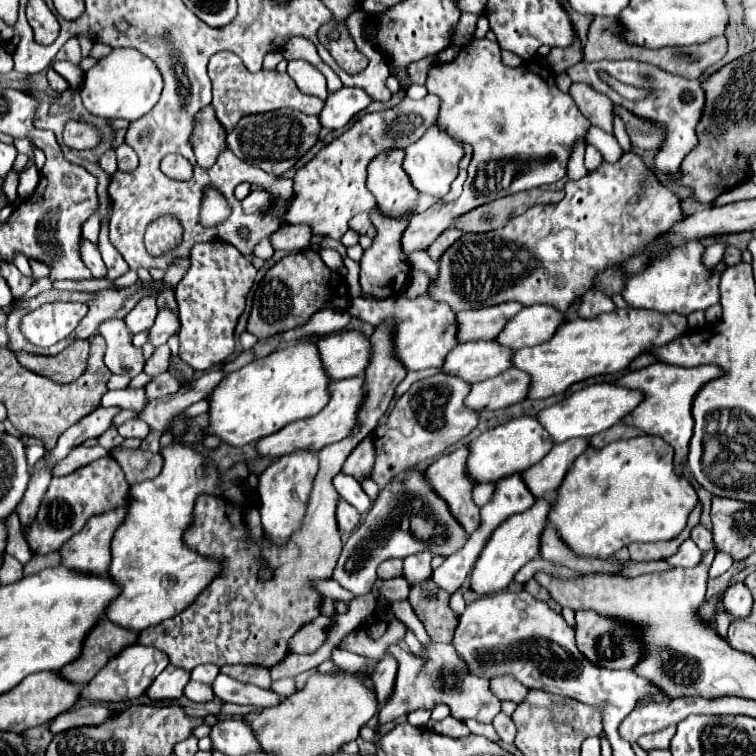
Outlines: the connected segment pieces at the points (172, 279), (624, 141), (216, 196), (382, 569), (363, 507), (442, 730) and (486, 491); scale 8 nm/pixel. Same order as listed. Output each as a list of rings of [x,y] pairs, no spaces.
[[[189,258],[177,259],[166,271],[162,281],[175,288],[190,267]]]
[[[614,113],[614,136],[620,144],[620,147],[628,153],[628,151],[630,151],[630,140],[626,133],[623,121],[616,113]]]
[[[212,185],[204,189],[204,199],[200,205],[200,223],[204,227],[214,227],[230,215],[231,209],[223,195]]]
[[[380,563],[378,567],[378,577],[380,579],[392,579],[402,575],[402,563]]]
[[[338,473],[338,475],[334,477],[334,487],[336,487],[338,495],[340,495],[344,501],[348,501],[352,507],[358,509],[358,513],[368,511],[370,499],[368,499],[368,495],[362,491],[360,483],[358,483],[352,475]]]
[[[446,717],[446,719],[442,719],[442,721],[430,719],[426,727],[428,727],[430,731],[434,731],[434,733],[448,735],[448,737],[458,737],[458,739],[470,735],[470,729],[468,729],[462,721],[458,721],[458,719],[454,719],[454,717]]]
[[[492,483],[490,485],[476,485],[474,487],[474,503],[478,505],[478,507],[482,507],[486,501],[488,501],[488,497],[492,497]]]

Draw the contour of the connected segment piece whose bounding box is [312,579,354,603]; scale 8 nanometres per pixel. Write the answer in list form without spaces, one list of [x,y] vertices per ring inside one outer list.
[[[316,579],[316,583],[312,583],[312,587],[318,593],[328,595],[328,597],[334,597],[334,599],[340,599],[344,603],[348,603],[354,597],[350,591],[344,591],[344,587],[340,587],[334,579]]]

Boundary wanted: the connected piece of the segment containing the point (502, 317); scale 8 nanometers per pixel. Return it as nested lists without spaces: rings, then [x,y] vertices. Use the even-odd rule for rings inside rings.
[[[502,303],[498,307],[478,309],[478,311],[460,311],[456,313],[458,321],[458,343],[468,341],[492,341],[504,327],[504,323],[520,311],[520,303]]]

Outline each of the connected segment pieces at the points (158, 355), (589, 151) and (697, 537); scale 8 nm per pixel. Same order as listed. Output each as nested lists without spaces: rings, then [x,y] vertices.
[[[168,345],[156,347],[156,351],[152,353],[152,357],[146,361],[146,373],[148,373],[150,377],[156,377],[156,375],[164,373],[164,371],[168,369],[168,357],[170,357]]]
[[[588,144],[585,150],[584,165],[588,171],[592,171],[602,162],[600,152],[592,145]]]
[[[700,523],[700,525],[696,525],[694,529],[692,529],[692,535],[690,535],[692,539],[694,539],[694,543],[700,547],[700,551],[708,551],[708,549],[714,549],[714,543],[712,543],[712,533]]]

